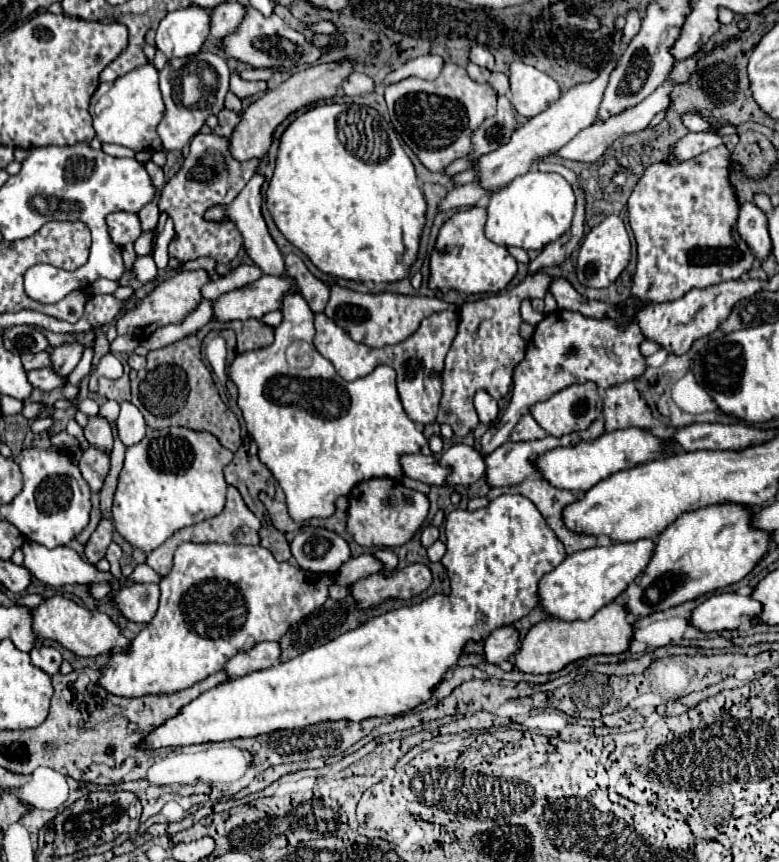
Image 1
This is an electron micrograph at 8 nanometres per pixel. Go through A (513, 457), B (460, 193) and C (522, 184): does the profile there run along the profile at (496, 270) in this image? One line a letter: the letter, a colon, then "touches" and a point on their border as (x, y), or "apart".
A: apart
B: touches (467, 207)
C: touches (489, 238)

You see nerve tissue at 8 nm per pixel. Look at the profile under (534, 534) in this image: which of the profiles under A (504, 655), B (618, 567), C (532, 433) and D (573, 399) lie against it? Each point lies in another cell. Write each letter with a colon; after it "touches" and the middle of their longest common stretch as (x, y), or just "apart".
A: touches (498, 628)
B: touches (545, 575)
C: apart
D: apart

